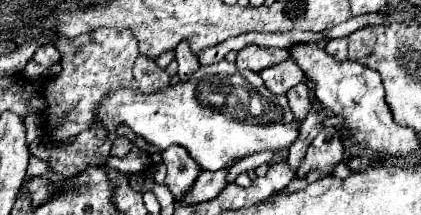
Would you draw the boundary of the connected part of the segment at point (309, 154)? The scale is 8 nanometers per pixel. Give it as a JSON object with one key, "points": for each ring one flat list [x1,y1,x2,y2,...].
{"points":[[324,127,324,131,310,143,296,175,298,179,306,179,312,171,332,175,334,167,342,163,342,157,344,157,344,147,340,133,334,127]]}

